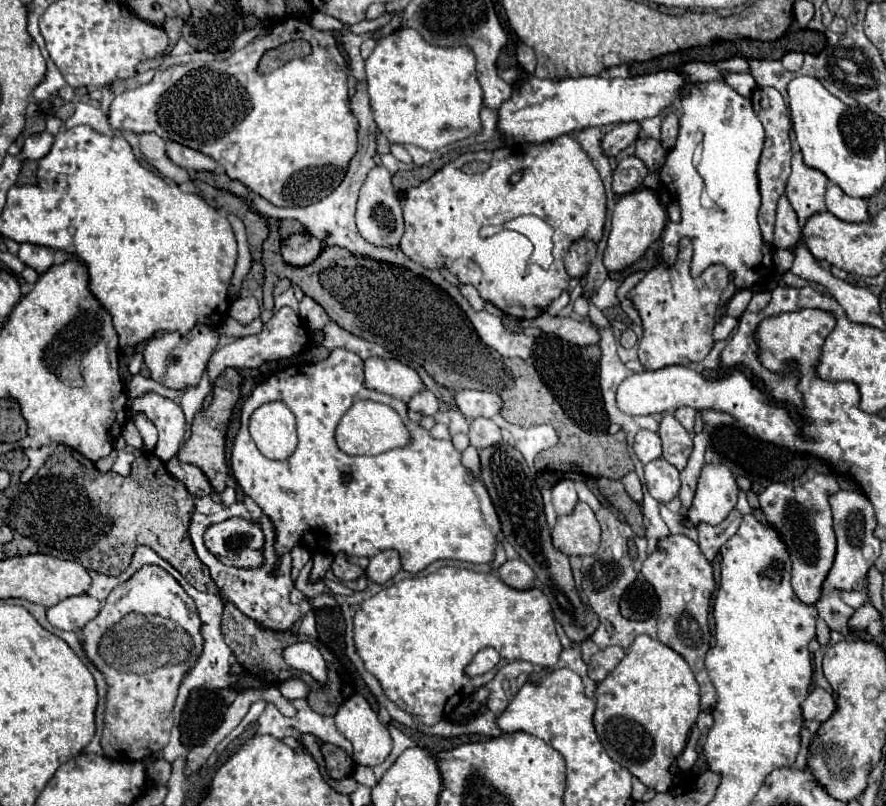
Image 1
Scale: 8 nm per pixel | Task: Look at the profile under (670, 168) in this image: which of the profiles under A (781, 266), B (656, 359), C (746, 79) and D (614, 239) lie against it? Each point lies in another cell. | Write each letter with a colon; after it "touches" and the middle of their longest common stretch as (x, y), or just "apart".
A: touches (772, 260)
B: touches (692, 258)
C: touches (735, 89)
D: touches (663, 230)

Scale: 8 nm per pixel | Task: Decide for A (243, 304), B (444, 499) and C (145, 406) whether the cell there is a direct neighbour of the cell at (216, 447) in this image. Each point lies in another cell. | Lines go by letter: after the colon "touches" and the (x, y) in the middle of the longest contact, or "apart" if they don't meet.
A: apart
B: touches (229, 468)
C: touches (182, 442)

